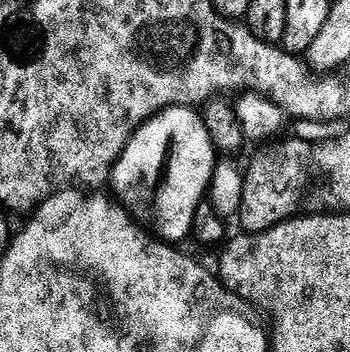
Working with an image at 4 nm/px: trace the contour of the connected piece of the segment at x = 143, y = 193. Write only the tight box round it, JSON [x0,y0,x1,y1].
[111,107,218,243]

